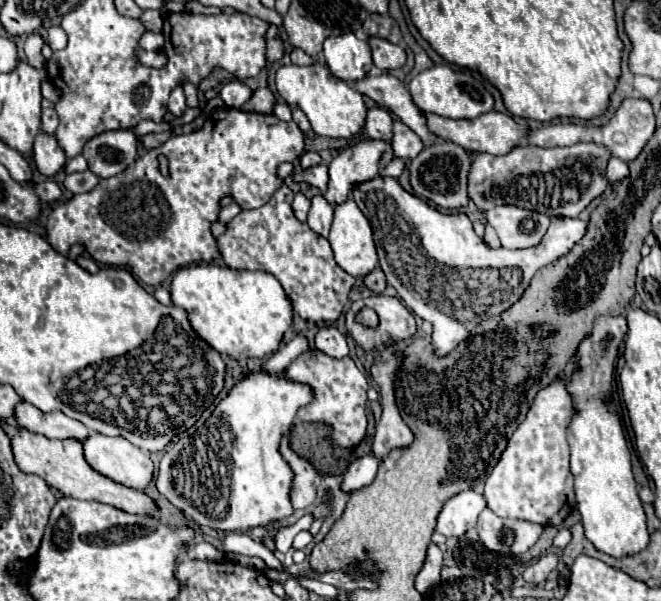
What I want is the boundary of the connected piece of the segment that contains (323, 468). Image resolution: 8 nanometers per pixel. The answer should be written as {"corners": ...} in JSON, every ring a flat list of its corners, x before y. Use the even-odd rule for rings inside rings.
{"corners":[[294,423,290,429,290,449,300,457,308,459,320,475,340,475,348,467,350,461,360,457,360,449,342,451,336,445,328,445,322,435,328,433,324,425,318,423]]}

